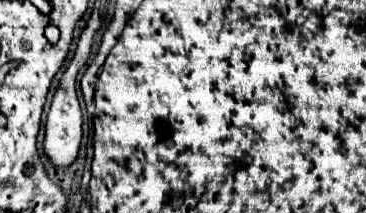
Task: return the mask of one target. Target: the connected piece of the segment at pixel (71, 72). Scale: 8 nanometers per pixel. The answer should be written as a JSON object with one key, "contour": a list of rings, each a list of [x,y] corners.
{"contour":[[[73,54],[71,62],[67,64],[67,68],[63,72],[63,78],[59,82],[59,88],[53,96],[53,102],[51,102],[51,108],[47,114],[47,132],[45,132],[43,148],[45,148],[45,154],[49,156],[49,160],[59,168],[73,164],[73,160],[77,158],[77,152],[79,152],[79,144],[81,144],[81,108],[79,108],[79,100],[77,100],[77,92],[75,92],[75,80],[77,80],[81,66],[83,64],[77,64],[77,54]]]}

